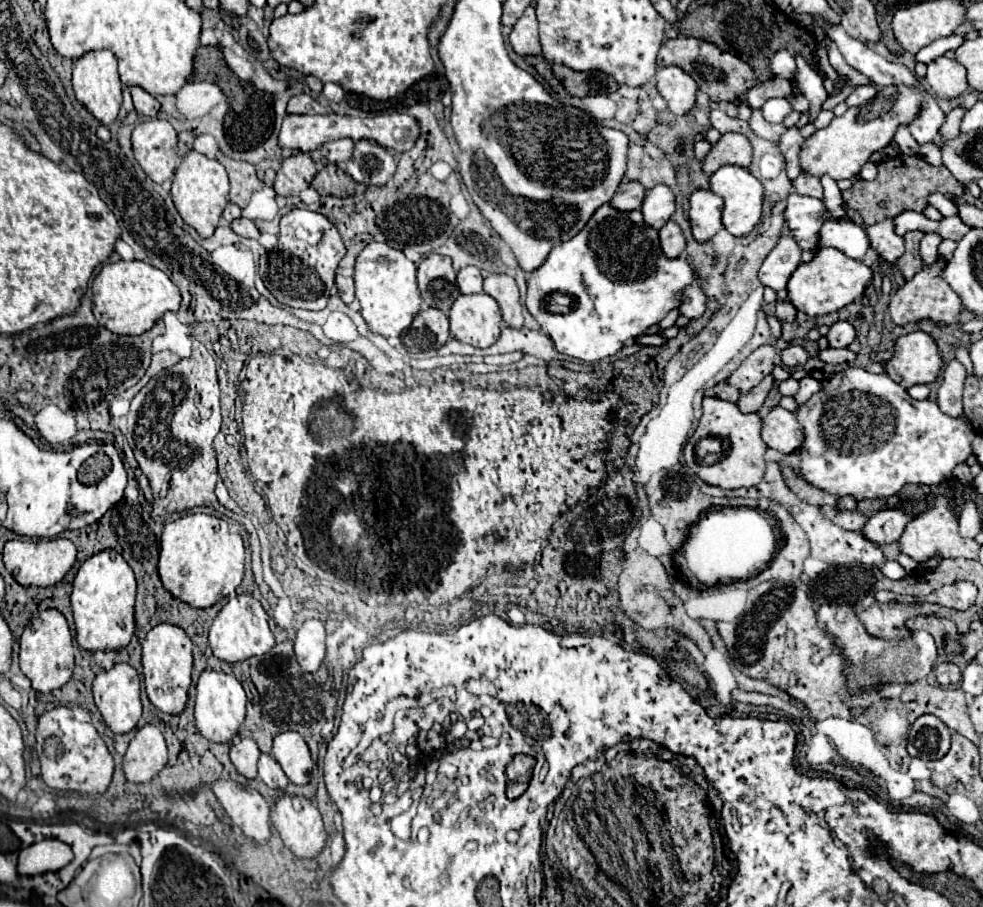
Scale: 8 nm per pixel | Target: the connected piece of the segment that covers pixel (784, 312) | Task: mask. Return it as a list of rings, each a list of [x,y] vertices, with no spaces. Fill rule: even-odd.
[[[789,300],[777,302],[777,312],[775,312],[775,316],[777,316],[781,322],[793,322],[795,316],[797,316],[797,310],[795,310],[795,306],[793,306]]]

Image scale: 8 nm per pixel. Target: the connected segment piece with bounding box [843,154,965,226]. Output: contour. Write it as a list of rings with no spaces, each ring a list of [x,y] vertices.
[[[899,154],[887,162],[881,160],[877,164],[877,168],[879,168],[879,176],[875,180],[871,180],[871,182],[859,180],[853,184],[851,190],[843,192],[845,204],[851,210],[857,210],[863,224],[867,224],[867,226],[877,224],[879,220],[883,220],[883,216],[893,216],[893,214],[905,212],[905,210],[923,212],[929,206],[927,198],[933,192],[939,192],[949,200],[957,200],[965,190],[965,186],[959,180],[955,180],[955,176],[945,166],[931,166],[917,154],[913,154],[913,156]]]

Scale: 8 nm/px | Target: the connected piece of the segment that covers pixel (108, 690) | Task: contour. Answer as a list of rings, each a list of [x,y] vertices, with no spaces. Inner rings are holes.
[[[115,664],[113,670],[93,680],[95,704],[113,734],[131,732],[143,712],[139,698],[139,676],[129,664]]]

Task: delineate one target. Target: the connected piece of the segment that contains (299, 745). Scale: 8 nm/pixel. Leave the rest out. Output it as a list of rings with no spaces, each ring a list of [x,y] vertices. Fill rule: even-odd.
[[[283,732],[275,736],[273,740],[273,756],[279,760],[283,772],[293,784],[307,784],[309,782],[309,772],[313,768],[311,752],[307,742],[303,740],[301,734],[297,732]]]

